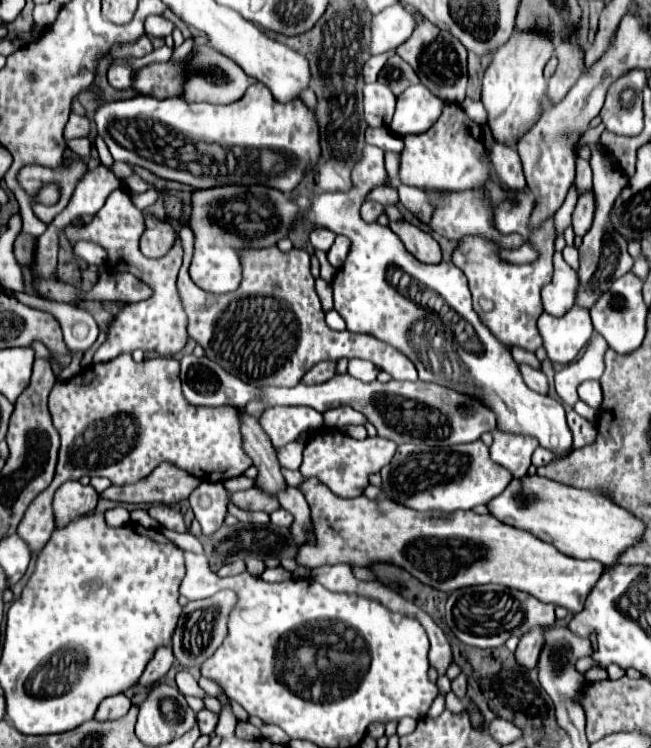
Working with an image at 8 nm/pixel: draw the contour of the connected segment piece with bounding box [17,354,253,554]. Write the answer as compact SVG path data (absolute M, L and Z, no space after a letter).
M131 354L117 356L105 364L91 364L77 376L67 382L57 382L49 394L49 412L55 428L61 434L59 462L53 482L47 490L43 490L27 508L17 534L29 544L31 554L41 552L47 544L51 532L55 530L53 518L53 494L67 480L79 480L81 476L105 476L117 486L125 486L131 482L139 482L149 476L161 462L173 462L175 466L191 472L199 480L223 482L235 476L241 476L253 462L241 448L241 432L239 418L233 406L225 408L209 408L197 410L197 406L189 404L181 394L181 378L179 378L179 362L175 358L151 358L141 364L133 362Z

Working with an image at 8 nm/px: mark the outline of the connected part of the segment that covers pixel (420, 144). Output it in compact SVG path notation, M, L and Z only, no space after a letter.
M445 102L439 120L427 132L403 138L405 148L401 152L399 184L447 192L461 192L481 186L491 172L491 164L485 164L481 160L481 152L485 152L481 134L483 128L471 122L459 104Z

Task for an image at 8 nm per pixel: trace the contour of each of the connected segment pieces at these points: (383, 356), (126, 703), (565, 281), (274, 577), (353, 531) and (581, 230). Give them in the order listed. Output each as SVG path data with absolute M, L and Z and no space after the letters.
M161 190L165 212L177 220L183 242L183 266L179 272L177 288L189 316L189 336L203 346L205 356L221 364L225 372L245 380L253 386L293 386L299 384L303 374L321 360L363 358L371 360L377 368L389 372L395 380L417 380L413 362L393 346L353 332L337 332L325 324L325 314L315 292L315 278L309 270L309 254L301 248L281 252L273 248L241 248L243 280L237 290L227 294L211 294L201 290L189 278L189 264L193 256L195 236L189 220L183 216L183 202Z
M125 694L109 696L105 702L99 704L95 712L95 720L119 720L121 716L127 714L129 708L131 708L131 700Z
M555 254L555 272L553 280L541 290L543 308L553 316L563 316L575 302L577 288L577 272L563 260L563 256Z
M281 566L265 570L265 580L267 582L281 582L281 580L287 580L287 578L291 578L291 574L285 568L281 568Z
M307 478L299 490L303 492L305 500L311 506L311 516L317 532L315 546L301 548L297 562L305 564L309 568L317 568L323 564L357 564L357 566L369 566L373 560L385 560L385 564L397 564L405 568L411 576L421 580L427 586L433 586L443 592L453 592L457 588L465 586L481 586L481 584L501 584L507 588L523 590L541 602L551 602L555 606L563 606L569 612L577 614L581 612L587 594L599 580L603 566L597 564L597 560L577 560L563 552L559 552L555 546L531 536L525 530L517 530L513 526L507 526L493 516L485 514L479 516L471 510L459 510L451 512L449 516L439 516L433 512L413 512L411 508L405 508L403 504L397 504L393 500L387 500L387 496L381 496L377 500L369 500L367 496L357 498L341 498L335 496L327 486L323 486L319 480Z
M593 190L583 192L579 196L579 202L573 212L573 230L577 236L585 236L585 232L589 232L589 228L593 224L593 208L595 208Z

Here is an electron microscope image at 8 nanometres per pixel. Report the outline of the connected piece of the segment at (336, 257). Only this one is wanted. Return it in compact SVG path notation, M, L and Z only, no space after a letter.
M337 236L335 244L333 244L331 250L327 252L327 258L329 258L329 262L331 262L333 268L339 268L339 266L345 262L345 258L347 258L347 254L349 254L349 248L351 248L349 238Z

